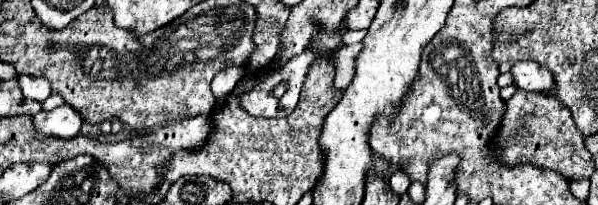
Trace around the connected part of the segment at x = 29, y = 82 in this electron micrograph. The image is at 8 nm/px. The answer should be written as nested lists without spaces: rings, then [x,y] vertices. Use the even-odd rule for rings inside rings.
[[[18,77],[20,89],[28,99],[44,101],[50,95],[50,81],[38,77]]]

